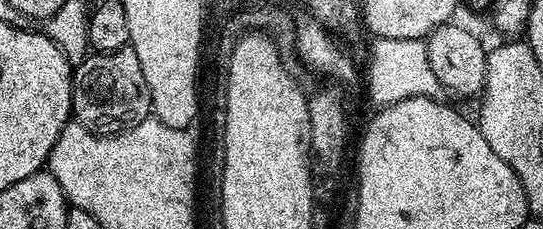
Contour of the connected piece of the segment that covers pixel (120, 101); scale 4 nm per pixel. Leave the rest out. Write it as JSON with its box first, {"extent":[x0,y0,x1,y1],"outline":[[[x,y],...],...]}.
{"extent":[71,44,152,134],"outline":[[[131,44],[114,52],[89,55],[85,62],[77,61],[72,72],[71,117],[95,134],[121,134],[149,118],[152,114],[150,88],[146,88],[138,52],[134,52]]]}

